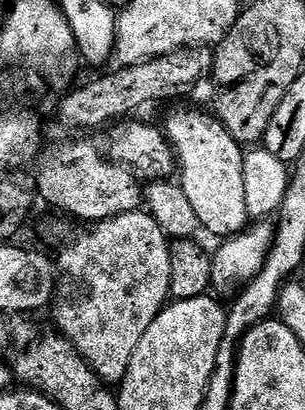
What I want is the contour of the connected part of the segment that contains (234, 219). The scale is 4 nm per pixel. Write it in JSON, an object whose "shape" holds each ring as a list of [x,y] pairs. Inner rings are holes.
{"shape":[[[180,107],[168,115],[162,130],[176,151],[178,186],[186,193],[186,201],[194,208],[196,223],[204,226],[212,235],[227,237],[236,235],[249,226],[250,216],[246,209],[246,177],[244,176],[245,148],[220,124],[215,114],[203,115],[192,107]]]}

